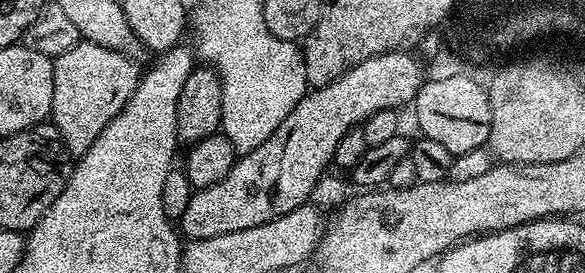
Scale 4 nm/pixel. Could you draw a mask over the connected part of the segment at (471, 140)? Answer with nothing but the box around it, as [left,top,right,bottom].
[412,74,492,153]

